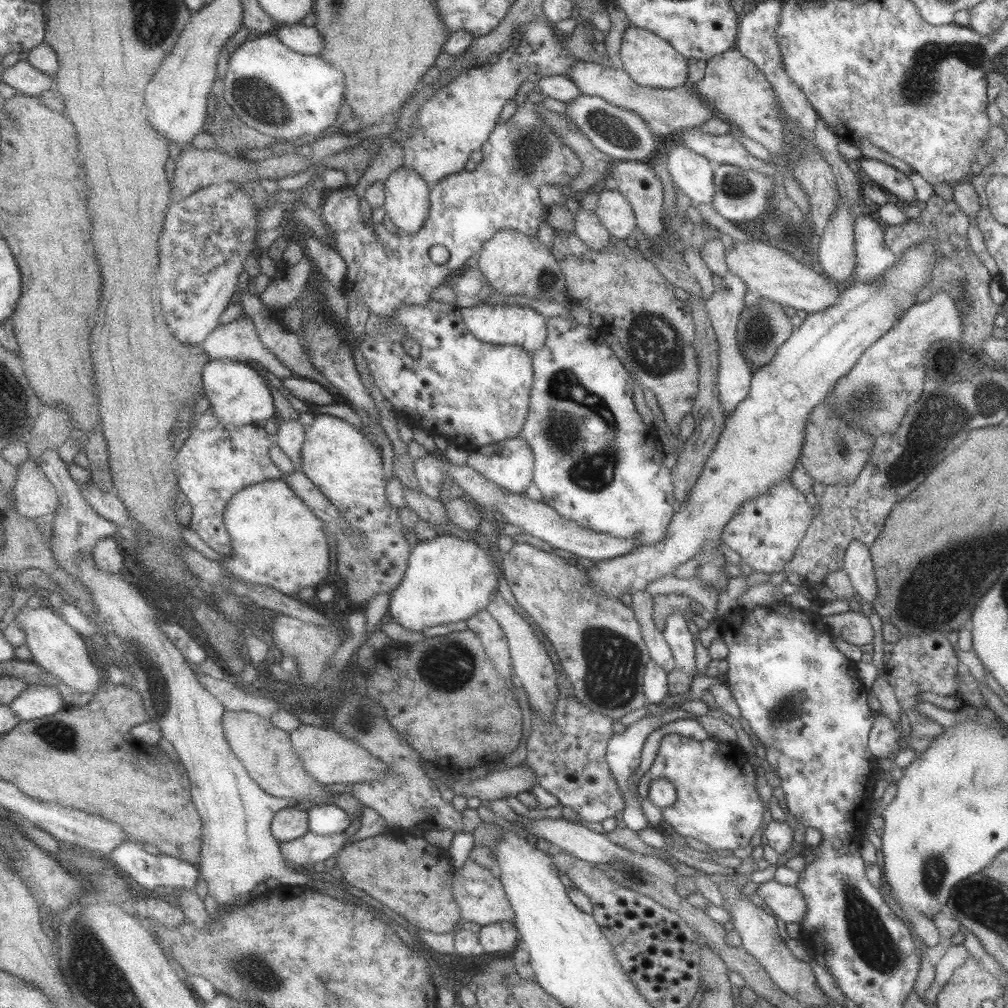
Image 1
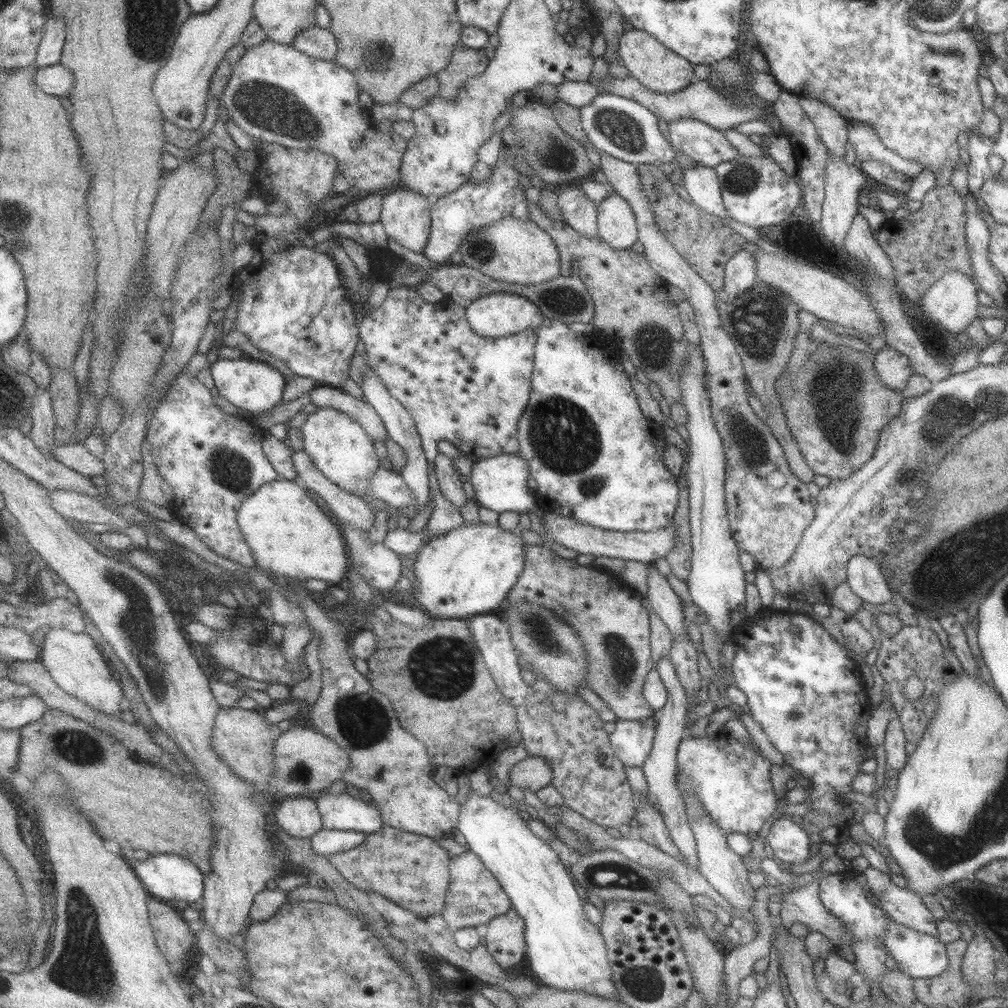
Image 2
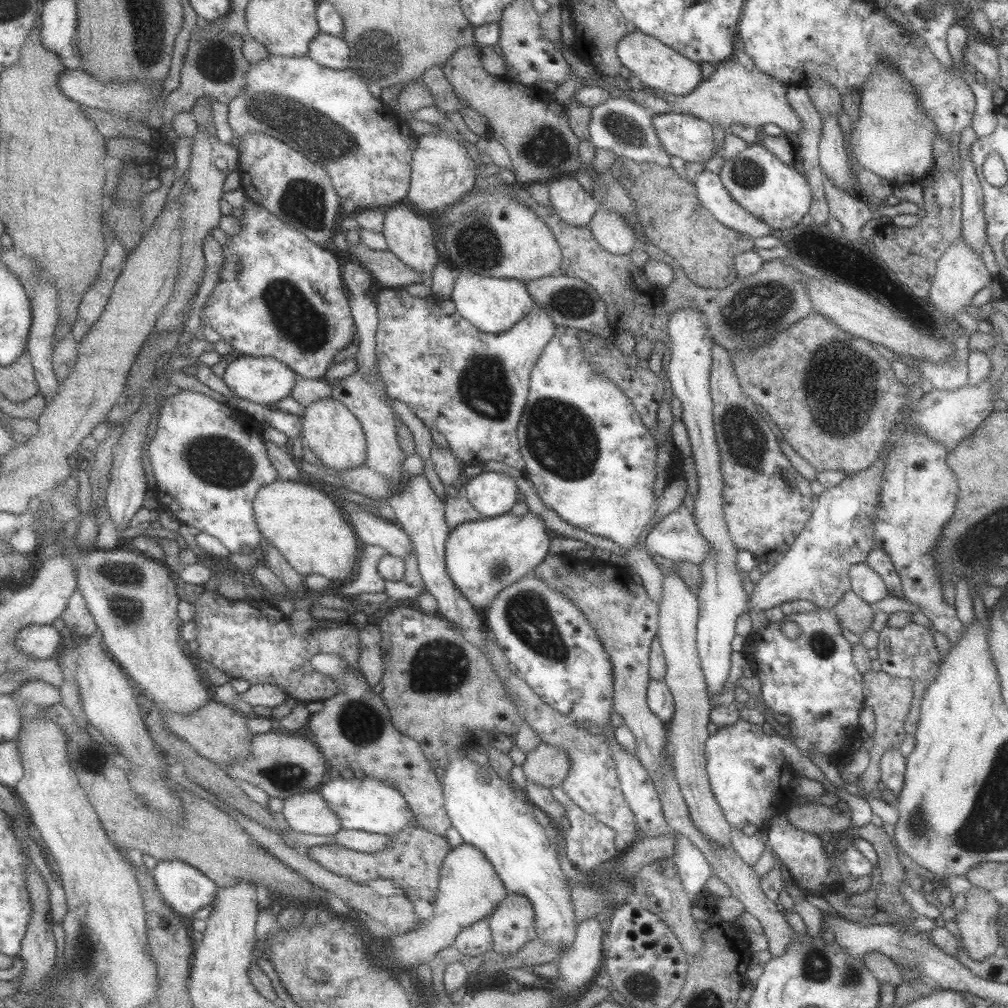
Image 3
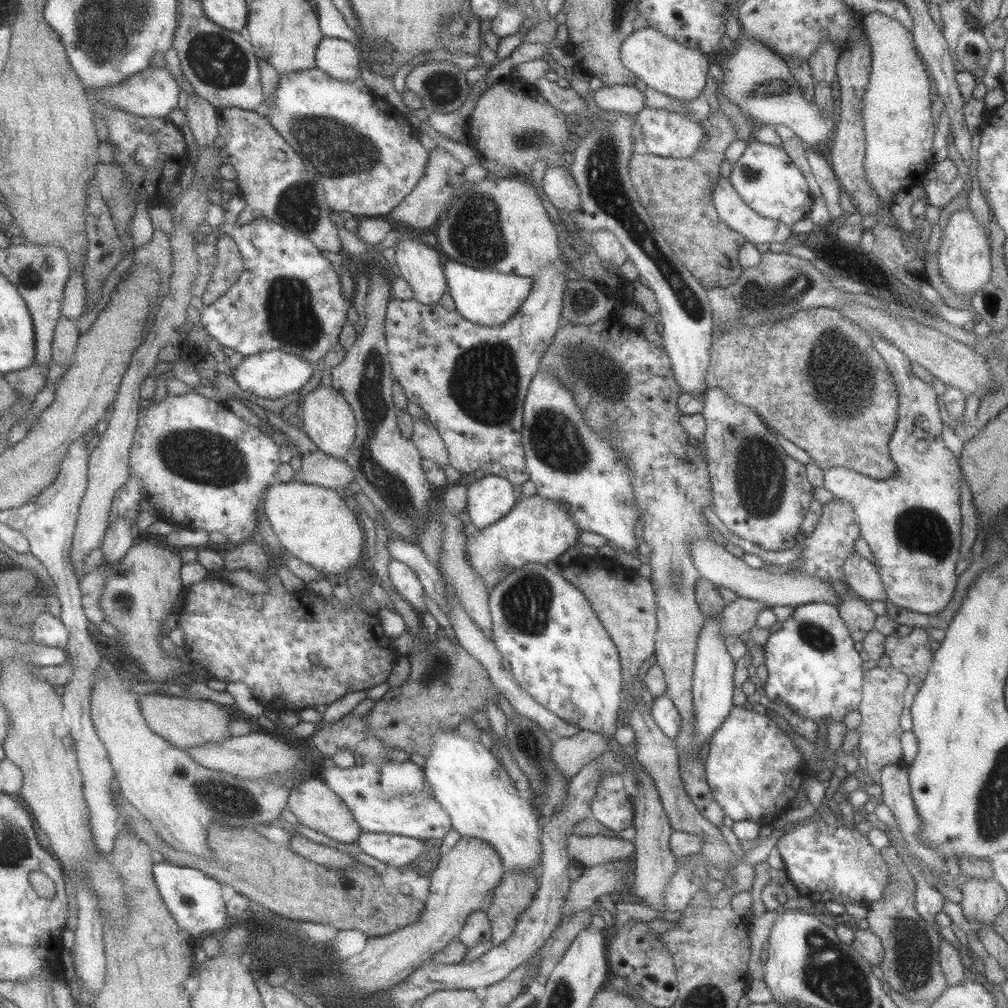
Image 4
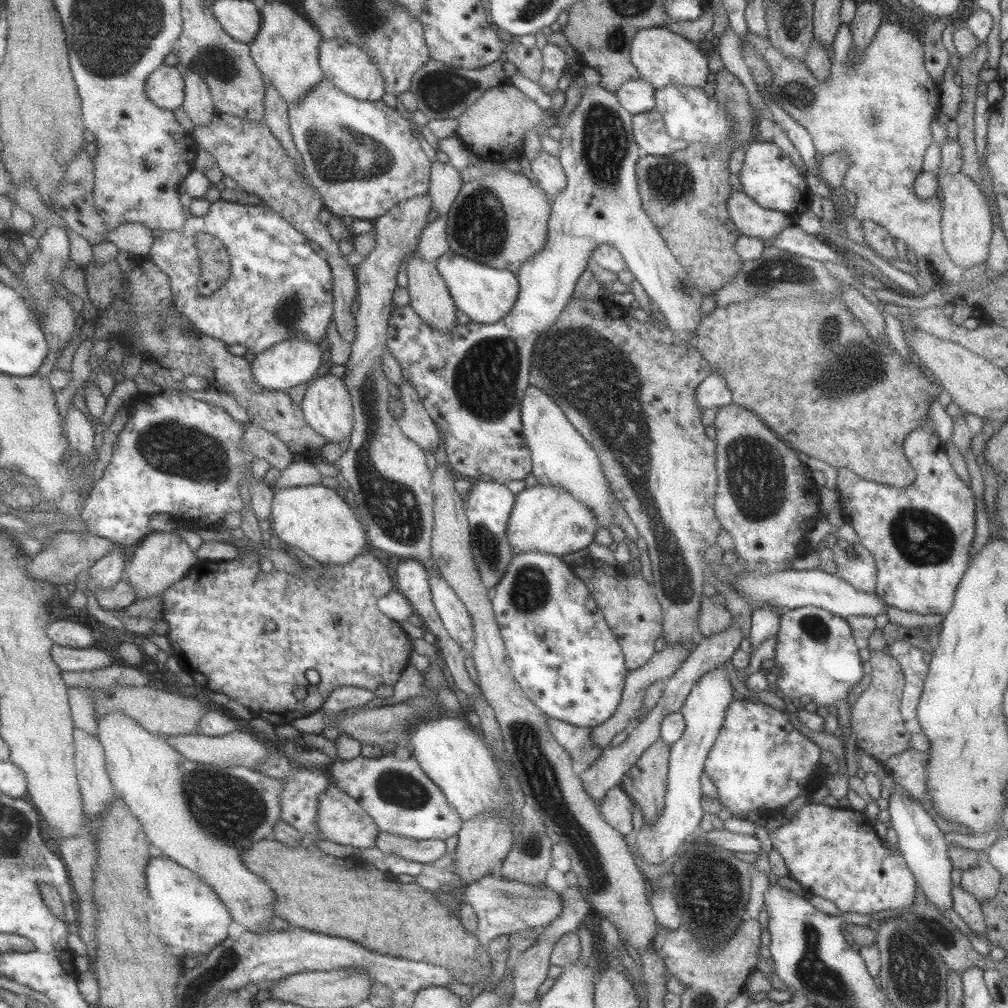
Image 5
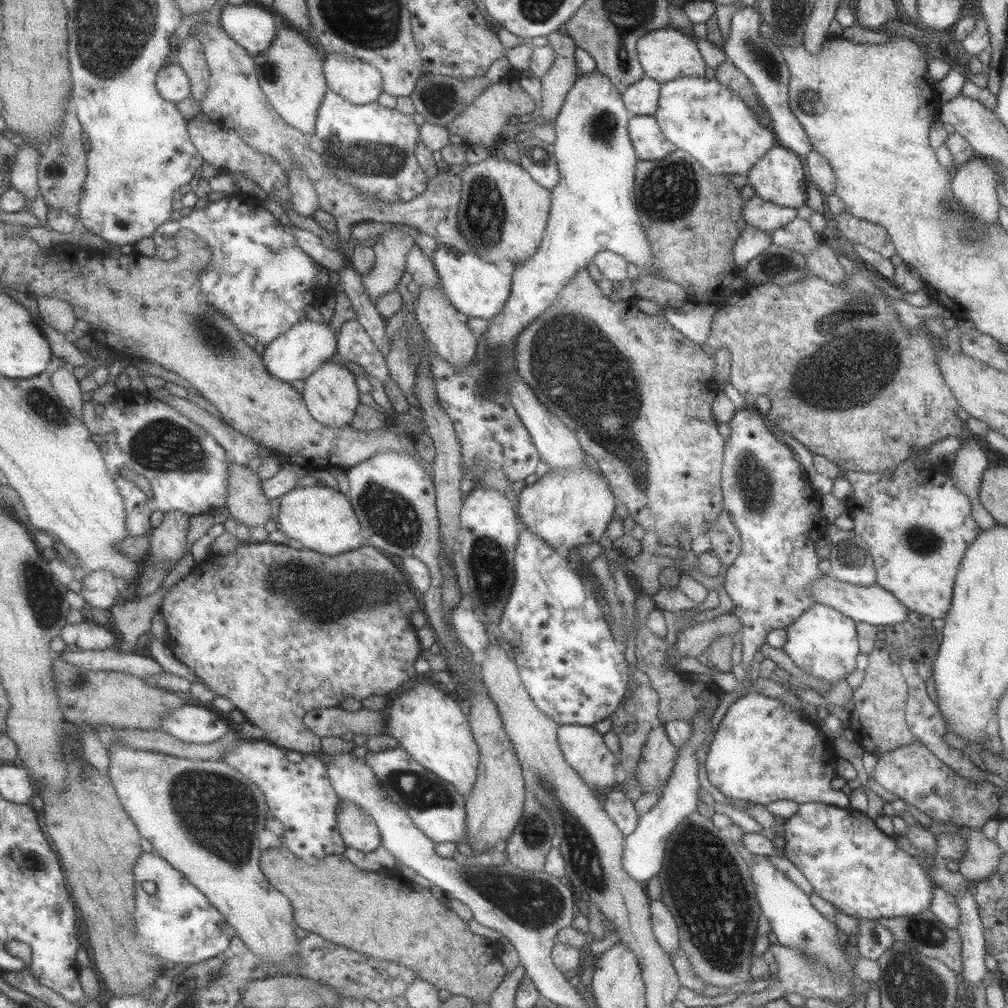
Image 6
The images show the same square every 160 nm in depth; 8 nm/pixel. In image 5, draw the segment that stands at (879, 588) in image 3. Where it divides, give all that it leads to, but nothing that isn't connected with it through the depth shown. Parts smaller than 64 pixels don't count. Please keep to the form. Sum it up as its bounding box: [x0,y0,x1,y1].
[830,540,876,593]

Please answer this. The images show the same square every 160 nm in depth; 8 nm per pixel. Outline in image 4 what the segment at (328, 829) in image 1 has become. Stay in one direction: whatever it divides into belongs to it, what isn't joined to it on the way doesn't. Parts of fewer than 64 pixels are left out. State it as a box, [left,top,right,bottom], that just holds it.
[323,759,451,840]

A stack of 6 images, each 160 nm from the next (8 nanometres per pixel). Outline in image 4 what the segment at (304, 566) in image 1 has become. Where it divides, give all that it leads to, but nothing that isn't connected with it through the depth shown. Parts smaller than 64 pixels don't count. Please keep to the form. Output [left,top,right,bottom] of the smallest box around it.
[261,481,365,576]

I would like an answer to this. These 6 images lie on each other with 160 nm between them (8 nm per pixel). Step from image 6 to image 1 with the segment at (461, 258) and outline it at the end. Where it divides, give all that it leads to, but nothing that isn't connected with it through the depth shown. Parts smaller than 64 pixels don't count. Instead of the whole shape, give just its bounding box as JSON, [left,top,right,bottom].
[460,302,546,355]

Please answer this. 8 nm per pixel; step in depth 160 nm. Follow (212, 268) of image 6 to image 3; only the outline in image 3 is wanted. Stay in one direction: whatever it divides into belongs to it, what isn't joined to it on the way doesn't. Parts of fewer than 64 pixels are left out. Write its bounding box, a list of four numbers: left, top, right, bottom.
[203,197,356,379]

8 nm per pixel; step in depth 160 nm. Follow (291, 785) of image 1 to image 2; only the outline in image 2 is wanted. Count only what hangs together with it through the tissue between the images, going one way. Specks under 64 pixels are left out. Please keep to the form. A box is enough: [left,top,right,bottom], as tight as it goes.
[211,707,282,794]

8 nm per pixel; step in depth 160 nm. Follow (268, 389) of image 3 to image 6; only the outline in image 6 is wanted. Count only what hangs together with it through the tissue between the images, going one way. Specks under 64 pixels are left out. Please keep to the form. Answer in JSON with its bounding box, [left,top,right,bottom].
[261,319,337,382]

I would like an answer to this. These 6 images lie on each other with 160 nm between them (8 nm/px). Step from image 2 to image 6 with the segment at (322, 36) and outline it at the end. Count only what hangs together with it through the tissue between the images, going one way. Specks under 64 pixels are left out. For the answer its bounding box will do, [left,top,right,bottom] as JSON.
[322,53,382,106]

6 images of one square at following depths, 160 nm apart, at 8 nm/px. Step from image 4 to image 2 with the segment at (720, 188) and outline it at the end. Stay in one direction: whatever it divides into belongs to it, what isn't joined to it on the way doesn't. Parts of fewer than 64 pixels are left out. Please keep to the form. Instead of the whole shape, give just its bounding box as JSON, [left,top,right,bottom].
[680,164,730,220]

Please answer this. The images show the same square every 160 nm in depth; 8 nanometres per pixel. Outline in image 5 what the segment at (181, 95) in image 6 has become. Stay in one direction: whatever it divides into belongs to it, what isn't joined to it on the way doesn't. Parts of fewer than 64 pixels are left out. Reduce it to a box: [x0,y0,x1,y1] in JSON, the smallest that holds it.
[145,64,184,111]

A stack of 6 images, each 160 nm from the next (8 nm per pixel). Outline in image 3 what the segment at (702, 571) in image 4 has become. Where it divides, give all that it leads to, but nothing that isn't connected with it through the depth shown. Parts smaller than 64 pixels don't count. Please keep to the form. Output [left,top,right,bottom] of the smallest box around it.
[643,503,711,566]

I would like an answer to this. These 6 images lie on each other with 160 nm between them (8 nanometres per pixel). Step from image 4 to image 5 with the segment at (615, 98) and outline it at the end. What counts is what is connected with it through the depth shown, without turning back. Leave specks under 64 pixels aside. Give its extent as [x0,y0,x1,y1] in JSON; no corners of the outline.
[615,79,655,116]

